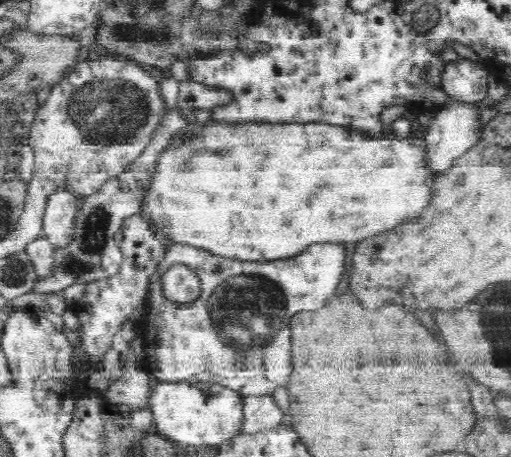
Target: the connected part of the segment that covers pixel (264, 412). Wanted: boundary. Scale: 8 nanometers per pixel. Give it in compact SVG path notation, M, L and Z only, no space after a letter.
M247 397L241 404L241 419L238 431L239 435L255 434L264 430L271 430L282 426L283 412L279 409L272 397Z

